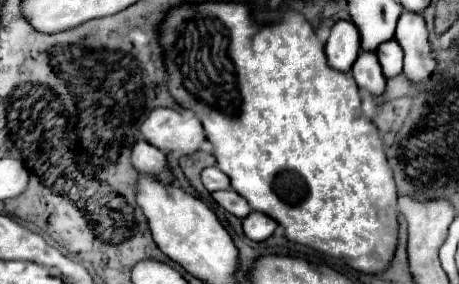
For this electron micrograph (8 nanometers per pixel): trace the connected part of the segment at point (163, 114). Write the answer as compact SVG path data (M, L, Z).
M170 108L152 110L140 130L146 142L166 152L180 150L182 154L194 154L206 140L202 124L196 116L184 118Z

